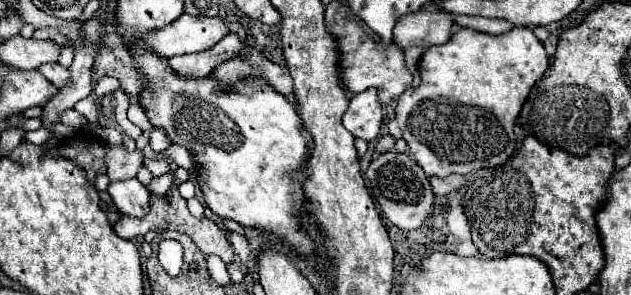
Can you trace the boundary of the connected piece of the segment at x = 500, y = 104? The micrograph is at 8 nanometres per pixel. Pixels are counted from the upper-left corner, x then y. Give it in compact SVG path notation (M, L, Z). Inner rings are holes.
M513 27L511 31L503 33L503 35L489 35L489 33L481 33L475 29L459 29L453 33L453 37L439 47L429 47L423 55L423 59L419 61L419 73L421 73L421 85L417 89L405 89L405 93L397 99L397 123L403 131L403 139L407 141L407 147L411 151L411 155L417 159L417 163L423 167L423 171L431 177L447 177L449 173L471 173L477 169L491 169L497 165L503 165L515 151L515 133L513 133L513 125L515 119L521 113L521 107L527 99L527 95L531 93L531 87L543 77L543 73L549 69L549 57L545 53L545 47L541 45L541 41L533 35L533 31L529 27Z

